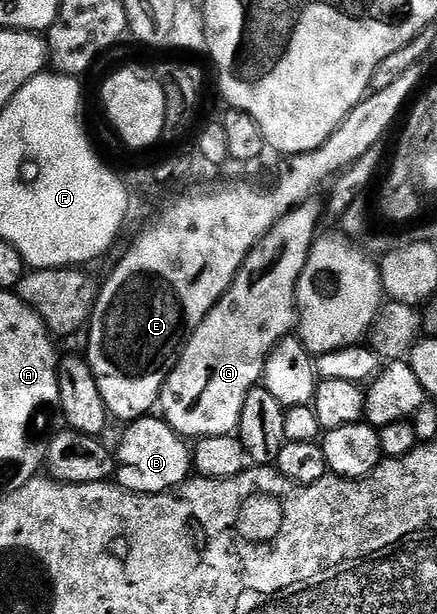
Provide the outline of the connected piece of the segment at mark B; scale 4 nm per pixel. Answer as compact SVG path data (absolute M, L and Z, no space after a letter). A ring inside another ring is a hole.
M163 417L139 418L137 422L127 423L125 430L128 431L121 436L120 447L115 447L114 450L115 485L135 494L166 494L175 491L183 482L188 481L194 466L189 443L177 434Z

